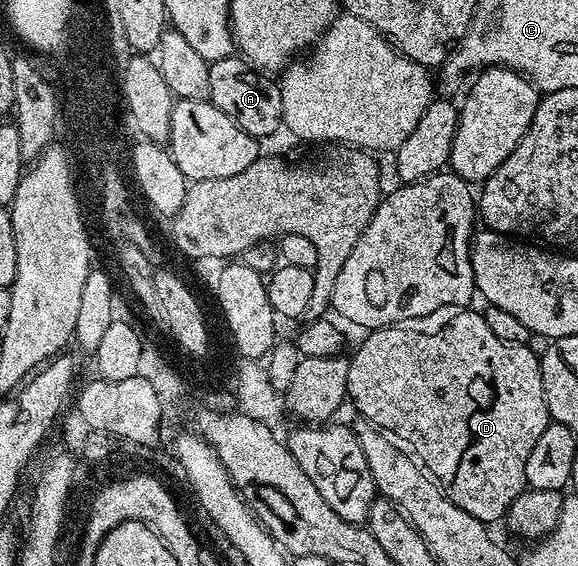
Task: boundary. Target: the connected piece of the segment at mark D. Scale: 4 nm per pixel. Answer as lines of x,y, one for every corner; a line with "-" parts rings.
459,309
455,315
443,327
443,335
426,335
423,331
410,331
410,326
396,325
394,327
381,327
370,332
371,335
355,351
355,356
350,356
345,372
345,391
355,402
355,407
360,411
362,418
366,422
390,433
396,440
408,443
412,447
414,458
425,468
428,475
436,480
443,488
443,494
453,505
465,509
473,517
477,517
484,525
491,525
494,519
502,520
507,514
507,510
513,505
513,501
527,487
525,477
525,465
529,461
529,453
533,453
533,445
537,445
541,433
545,433
548,423
552,422
552,417
547,412
545,405
545,393
543,392
543,378
541,377
541,362
538,354
534,355
530,346
522,343
506,343
501,341
501,337
496,337
489,330
489,325
485,325
485,317
478,310

